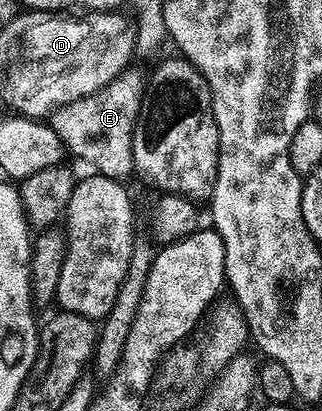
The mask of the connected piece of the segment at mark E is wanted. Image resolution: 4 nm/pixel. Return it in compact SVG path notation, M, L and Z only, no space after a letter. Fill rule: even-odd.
M128 73L119 75L118 78L113 79L112 82L107 85L107 87L101 87L100 90L98 90L98 92L96 92L94 95L90 95L88 98L84 98L80 102L69 103L68 106L64 106L60 108L60 110L55 111L54 114L49 116L48 119L50 126L54 128L54 132L56 132L56 134L62 138L63 148L65 148L69 154L71 151L71 153L74 154L76 158L83 159L83 161L86 163L91 163L91 165L94 166L91 168L93 168L97 174L106 175L110 179L117 179L119 181L125 180L125 175L128 173L131 174L131 172L134 171L134 150L132 149L132 141L134 140L134 126L138 120L138 111L144 106L144 99L142 99L142 83L144 87L143 76L141 79L141 77L138 75L129 75L130 74Z

